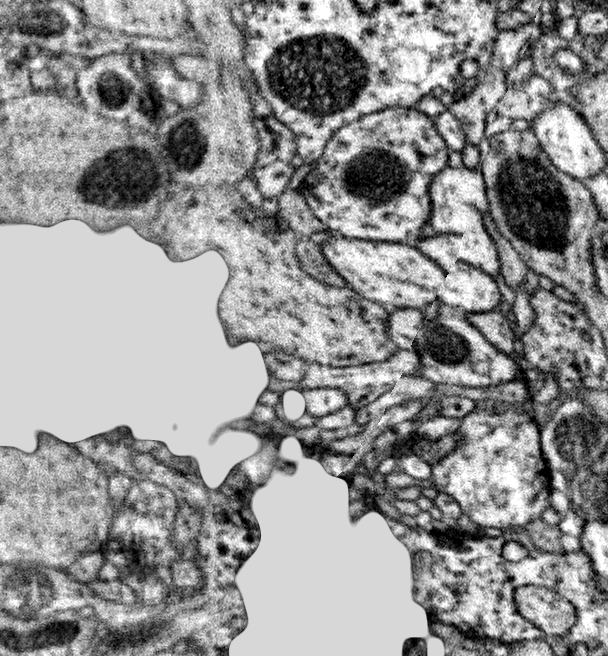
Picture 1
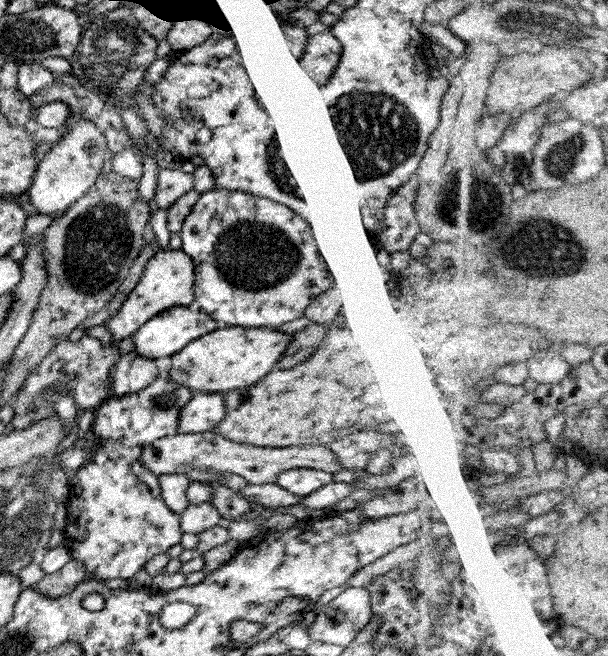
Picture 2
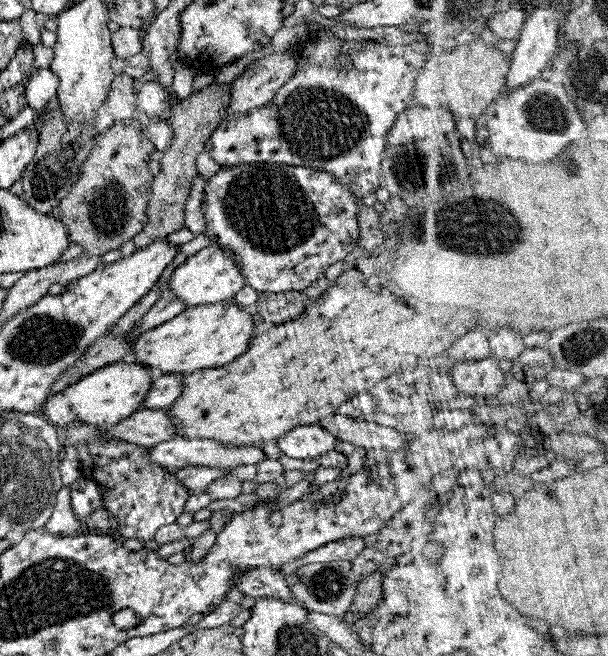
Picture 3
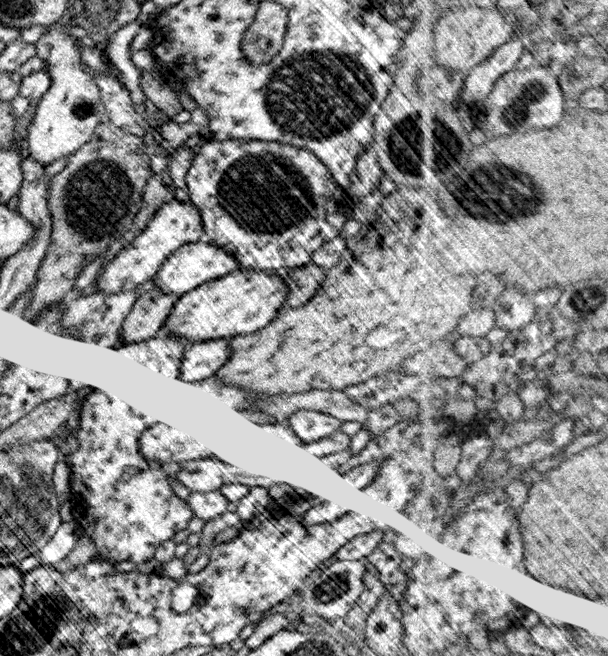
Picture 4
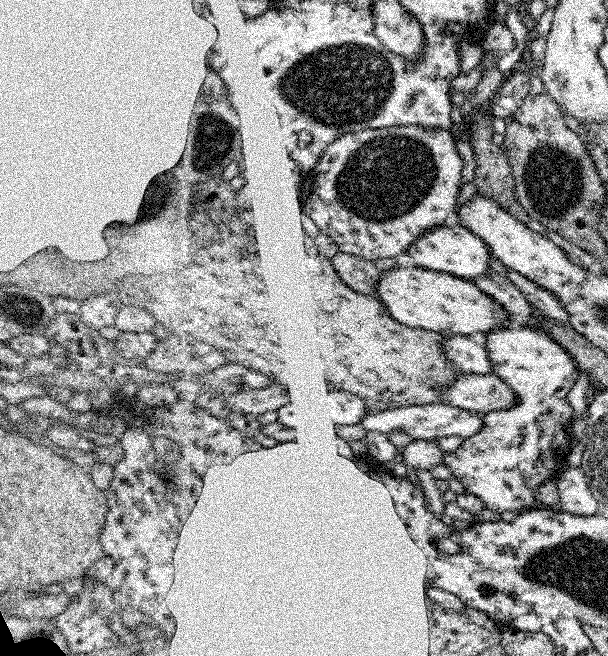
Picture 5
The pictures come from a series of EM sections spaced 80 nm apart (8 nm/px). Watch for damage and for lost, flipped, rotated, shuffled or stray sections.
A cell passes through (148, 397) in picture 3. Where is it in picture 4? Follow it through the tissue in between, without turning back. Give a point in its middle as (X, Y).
(202, 359)

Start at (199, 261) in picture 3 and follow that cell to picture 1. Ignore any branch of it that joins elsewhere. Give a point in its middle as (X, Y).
(455, 284)

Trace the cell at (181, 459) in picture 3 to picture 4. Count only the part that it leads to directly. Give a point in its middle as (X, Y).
(203, 475)

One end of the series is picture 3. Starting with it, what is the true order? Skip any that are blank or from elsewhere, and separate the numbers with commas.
3, 5, 4, 2, 1

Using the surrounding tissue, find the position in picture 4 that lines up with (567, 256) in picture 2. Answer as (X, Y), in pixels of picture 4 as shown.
(534, 198)

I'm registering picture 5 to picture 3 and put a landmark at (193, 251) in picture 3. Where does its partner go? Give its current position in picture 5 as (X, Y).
(459, 220)

